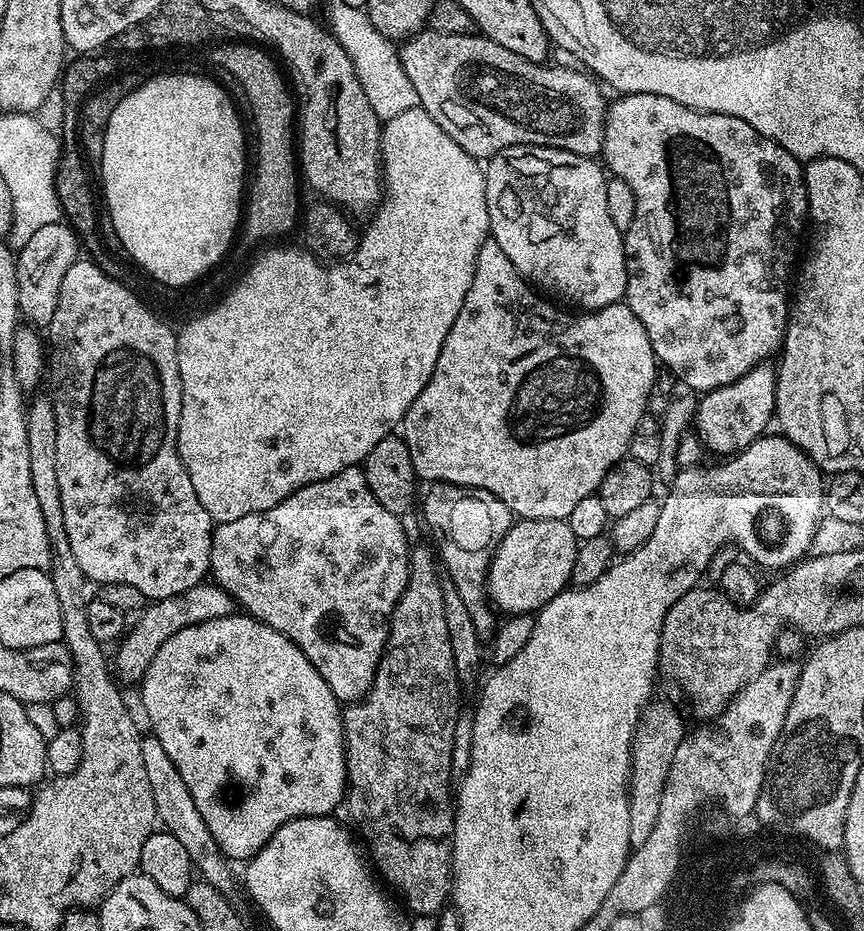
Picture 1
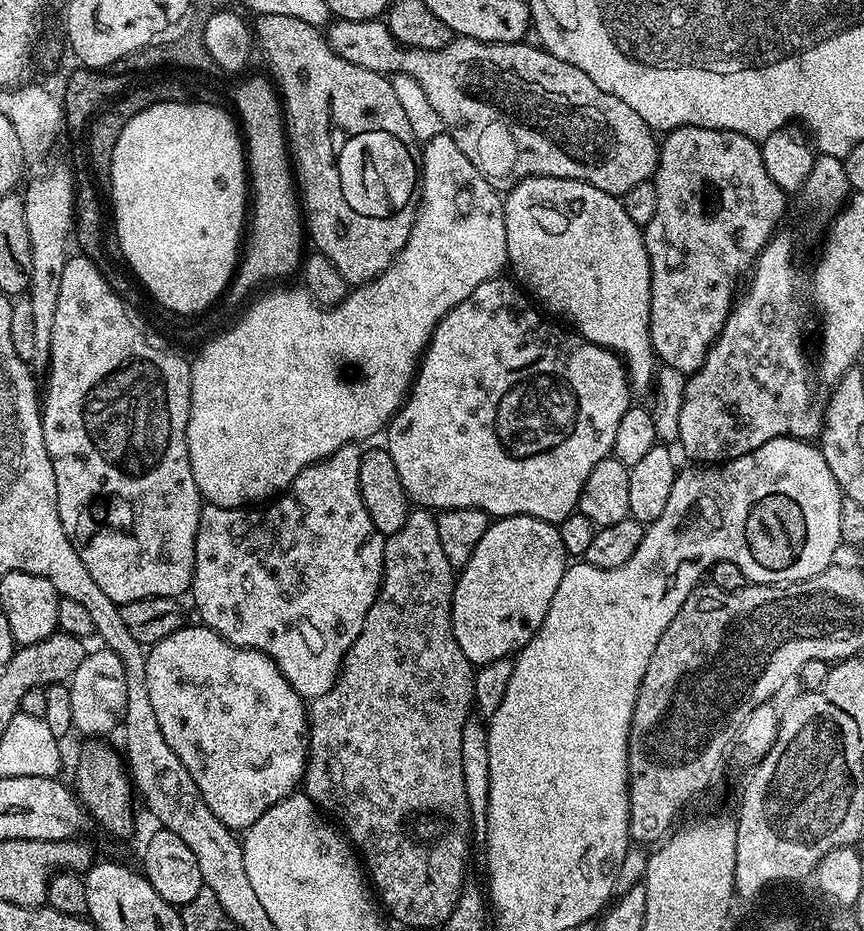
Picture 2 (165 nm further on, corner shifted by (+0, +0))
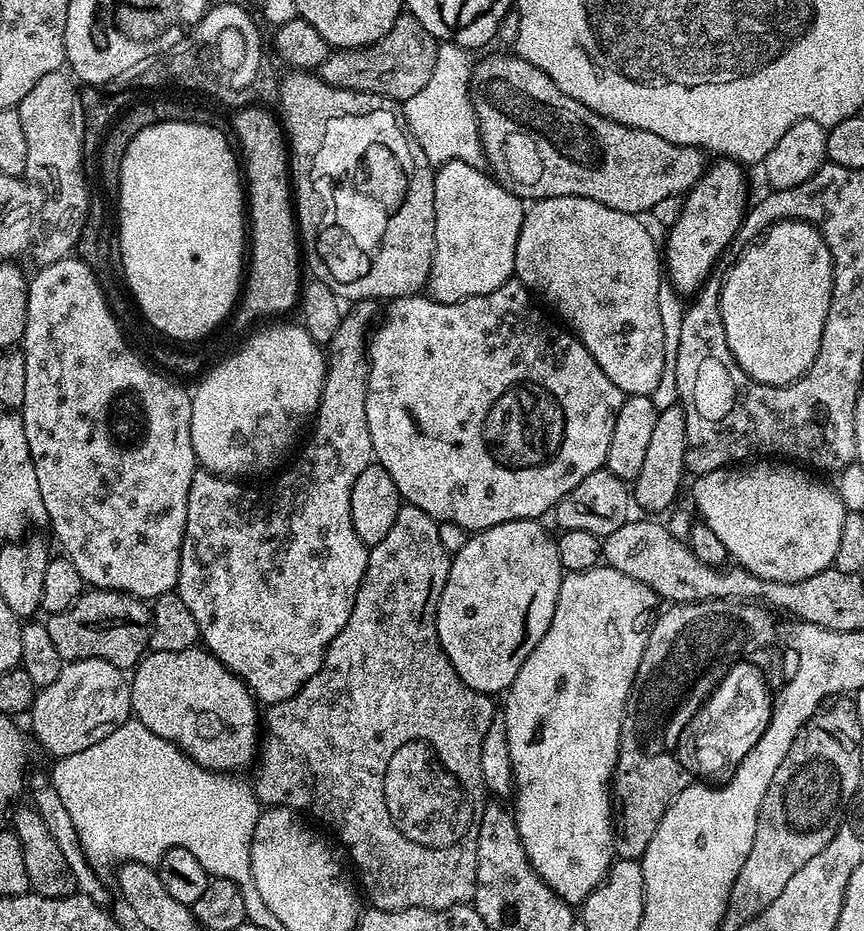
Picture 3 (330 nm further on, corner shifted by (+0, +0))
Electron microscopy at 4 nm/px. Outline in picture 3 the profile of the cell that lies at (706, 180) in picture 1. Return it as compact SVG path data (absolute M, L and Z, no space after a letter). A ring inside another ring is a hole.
M720 158L717 161L717 164L707 165L703 178L684 196L682 214L678 216L678 222L667 229L668 241L662 244L662 264L666 269L667 283L684 298L704 287L717 260L727 253L749 203L745 169L734 160Z

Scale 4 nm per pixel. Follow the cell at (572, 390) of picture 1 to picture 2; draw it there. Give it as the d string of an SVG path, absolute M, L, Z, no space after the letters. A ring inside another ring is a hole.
M504 279L482 282L482 286L478 286L474 294L470 294L470 298L458 302L458 306L454 306L454 310L450 310L450 314L446 314L442 322L438 322L432 339L428 341L428 346L420 357L408 398L388 424L386 447L390 458L394 458L398 478L402 478L402 486L413 505L429 510L473 508L488 513L492 518L533 516L539 520L559 522L577 511L582 486L586 486L590 470L594 470L598 462L612 455L618 422L622 422L622 414L626 414L630 406L628 370L624 367L623 359L616 353L584 339L579 332L567 327L564 329L555 328L552 324L540 324L539 314L532 309L533 301L511 279Z

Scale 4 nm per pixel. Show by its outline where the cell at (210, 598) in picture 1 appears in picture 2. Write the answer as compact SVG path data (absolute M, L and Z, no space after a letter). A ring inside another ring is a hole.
M103 646L97 652L89 651L84 657L82 666L74 670L68 684L72 727L84 738L104 738L107 732L121 727L126 710L126 670L122 670L122 658Z

